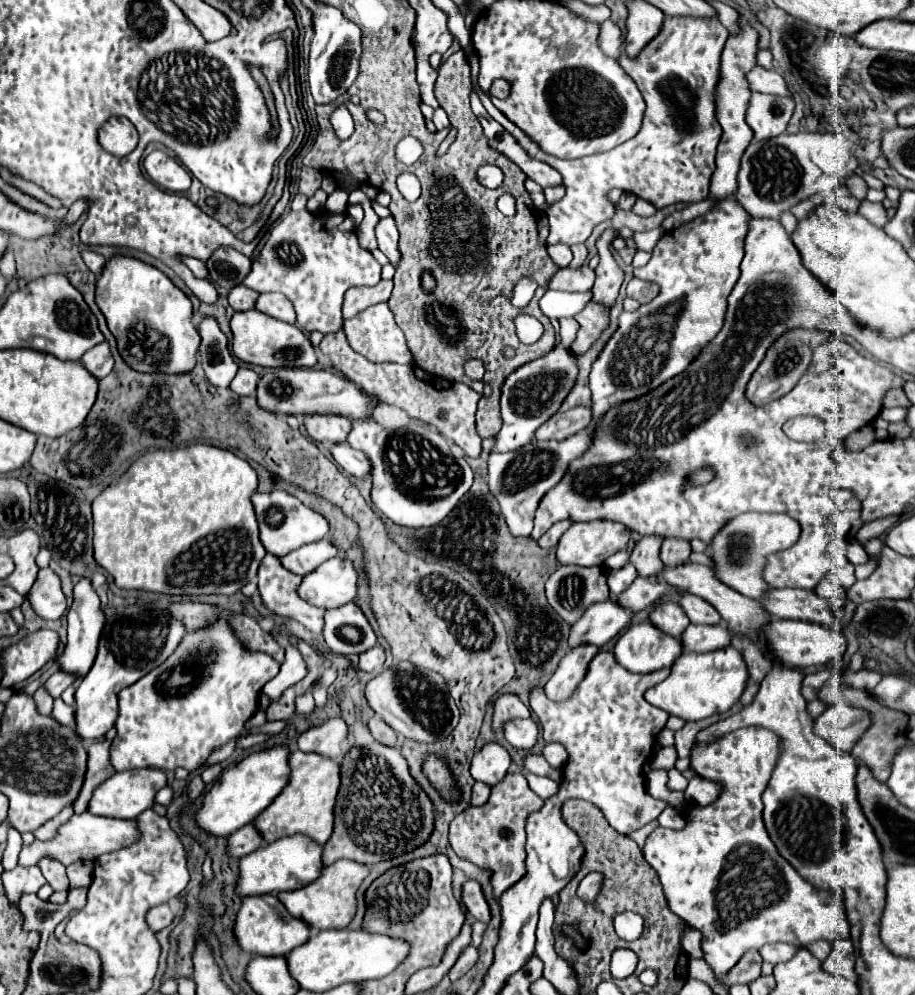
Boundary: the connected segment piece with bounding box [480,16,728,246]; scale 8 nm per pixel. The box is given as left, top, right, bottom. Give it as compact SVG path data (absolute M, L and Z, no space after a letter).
M666 16L662 30L656 34L656 40L652 40L652 44L648 44L648 48L644 48L644 52L640 52L640 56L636 56L636 60L632 60L626 52L622 52L622 56L620 56L620 66L636 82L636 86L642 92L644 102L646 102L646 112L644 112L640 132L632 140L626 140L624 144L620 144L604 154L592 154L592 156L584 156L584 158L576 158L576 160L562 160L562 158L542 152L540 146L534 140L530 140L514 122L510 122L498 108L494 108L492 102L488 100L488 96L480 90L480 100L482 100L484 108L488 110L488 114L494 120L498 120L530 156L534 156L540 162L550 164L564 178L566 196L562 200L554 202L546 210L548 220L550 220L548 244L572 246L572 244L584 242L590 236L592 228L598 222L606 220L608 192L612 188L622 188L626 192L632 192L632 194L648 200L656 208L664 208L664 206L670 206L676 202L700 202L700 200L708 198L708 186L710 186L710 178L714 172L714 154L716 154L716 146L722 136L722 128L714 116L714 88L718 82L720 52L724 48L726 38L728 38L728 30L720 24L720 20L704 20L704 16Z

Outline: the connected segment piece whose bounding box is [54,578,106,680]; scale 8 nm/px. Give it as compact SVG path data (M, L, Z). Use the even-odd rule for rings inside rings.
M82 578L74 586L74 602L68 608L68 642L64 646L64 652L54 660L58 670L72 672L72 676L82 680L88 674L88 670L92 668L94 660L96 660L98 642L100 642L100 636L102 636L104 624L106 624L106 614L100 606L100 598L94 592L90 580Z

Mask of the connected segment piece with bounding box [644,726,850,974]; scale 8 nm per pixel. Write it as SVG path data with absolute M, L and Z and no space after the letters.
M748 726L748 728L740 728L740 730L734 730L730 734L724 734L708 744L694 744L692 750L690 750L690 768L695 771L697 775L706 776L710 780L716 780L720 784L724 784L724 790L722 794L718 796L718 800L714 800L712 804L704 806L704 808L690 808L688 810L688 816L686 816L686 826L682 830L668 830L668 828L662 828L658 826L648 838L646 838L646 844L644 844L644 856L646 856L646 862L658 872L660 876L660 882L664 884L664 892L666 892L666 898L668 898L668 906L672 912L676 912L686 924L690 924L692 928L700 930L702 936L704 936L704 942L702 942L702 948L704 948L704 960L714 968L716 974L724 974L728 972L738 960L740 956L744 956L744 952L756 948L760 950L764 944L776 944L776 942L786 942L786 944L792 944L792 946L810 946L818 940L826 940L832 944L832 940L842 940L842 938L850 938L850 926L848 926L848 920L846 920L846 912L844 912L844 904L842 900L830 892L830 890L816 890L812 884L808 884L776 850L776 846L772 844L772 840L768 838L768 832L764 828L764 822L762 822L762 792L766 790L768 786L768 780L770 780L770 774L772 774L772 768L776 764L776 756L780 752L780 740L776 740L776 734L772 734L770 730L764 730L764 728L758 728L758 726Z

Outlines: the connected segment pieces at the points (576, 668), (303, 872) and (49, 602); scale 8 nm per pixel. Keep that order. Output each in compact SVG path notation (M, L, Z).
M580 644L580 648L570 648L566 656L560 660L558 670L546 682L544 690L550 700L566 700L578 682L584 678L588 662L596 656L598 648L594 644Z
M302 834L286 836L272 844L260 846L256 852L238 860L238 882L234 890L240 898L298 890L310 884L312 880L316 880L316 876L320 876L320 870L322 870L320 856L322 856L322 846L318 846L314 840Z
M50 568L38 572L38 578L28 592L28 600L32 604L32 610L46 620L58 620L68 606L60 590L60 578Z

